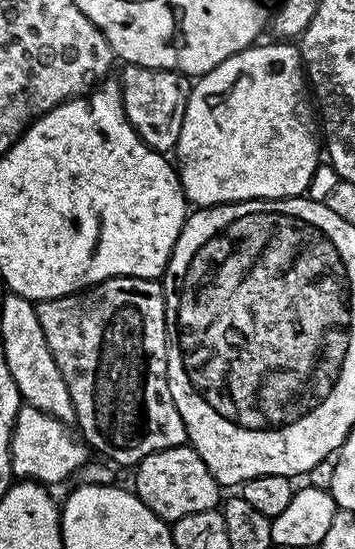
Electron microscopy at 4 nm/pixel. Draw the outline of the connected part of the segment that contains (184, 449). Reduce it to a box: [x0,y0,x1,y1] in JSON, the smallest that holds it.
[134,445,221,524]

